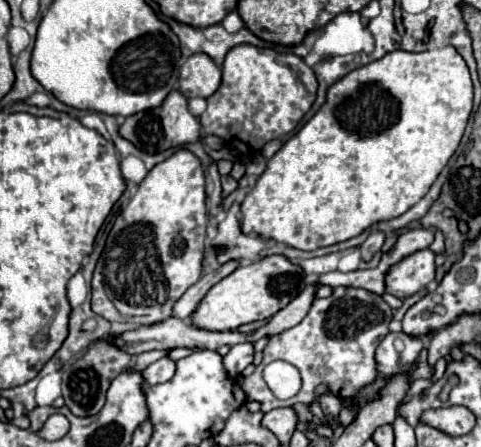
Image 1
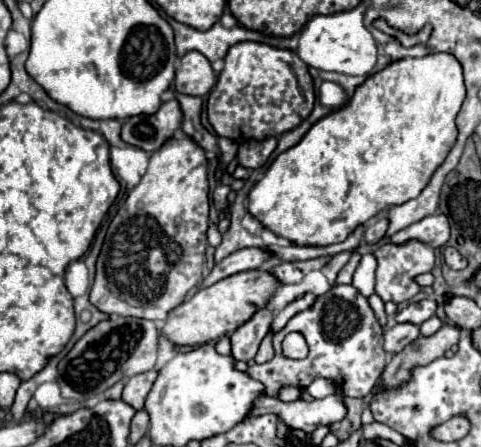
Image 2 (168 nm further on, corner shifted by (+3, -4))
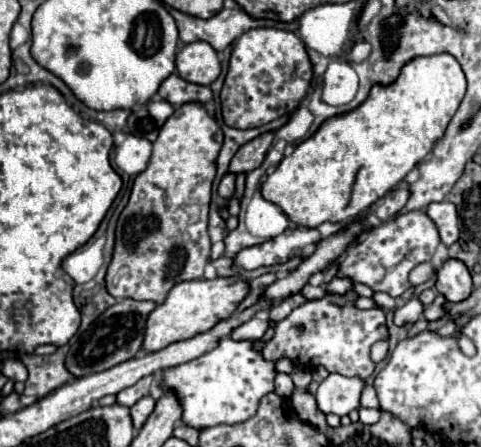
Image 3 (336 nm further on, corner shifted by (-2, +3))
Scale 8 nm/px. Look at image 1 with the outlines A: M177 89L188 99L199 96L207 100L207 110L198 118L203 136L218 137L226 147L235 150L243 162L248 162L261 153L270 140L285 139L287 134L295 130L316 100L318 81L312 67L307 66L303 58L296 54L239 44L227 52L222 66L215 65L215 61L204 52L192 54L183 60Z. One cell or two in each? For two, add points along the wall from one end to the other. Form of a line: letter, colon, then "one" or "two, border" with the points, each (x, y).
A: two, border (221, 66), (220, 84), (211, 95), (205, 98)

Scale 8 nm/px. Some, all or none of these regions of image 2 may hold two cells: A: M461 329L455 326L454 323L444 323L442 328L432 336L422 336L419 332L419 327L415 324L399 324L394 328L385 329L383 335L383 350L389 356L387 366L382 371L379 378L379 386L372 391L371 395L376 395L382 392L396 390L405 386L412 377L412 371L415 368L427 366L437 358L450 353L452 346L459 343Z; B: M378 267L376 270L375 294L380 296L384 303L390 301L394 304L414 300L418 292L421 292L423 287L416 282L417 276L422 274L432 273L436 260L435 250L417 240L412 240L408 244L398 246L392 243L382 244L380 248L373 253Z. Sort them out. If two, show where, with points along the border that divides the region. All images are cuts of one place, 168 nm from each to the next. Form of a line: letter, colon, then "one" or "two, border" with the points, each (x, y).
A: two, border (420, 335), (400, 351), (389, 356)
B: one

